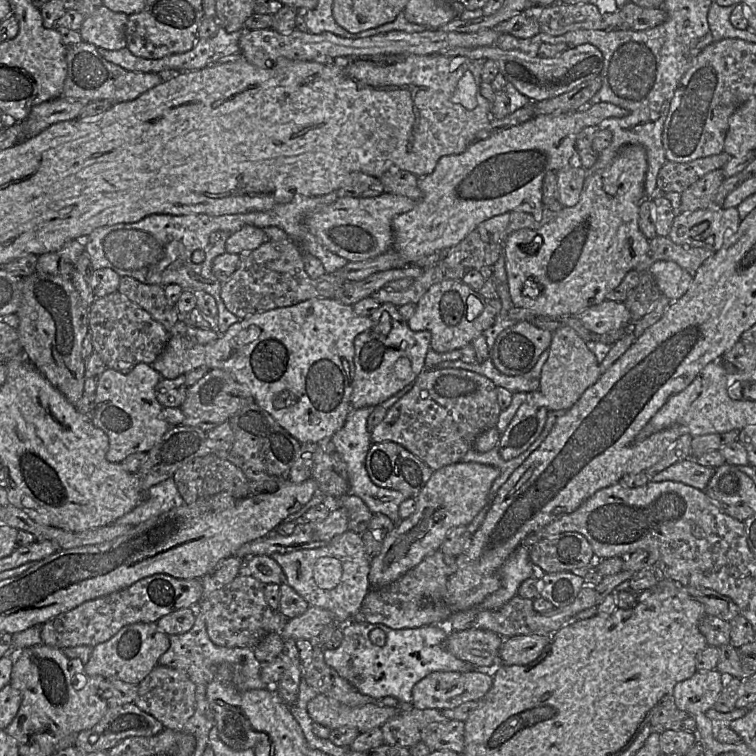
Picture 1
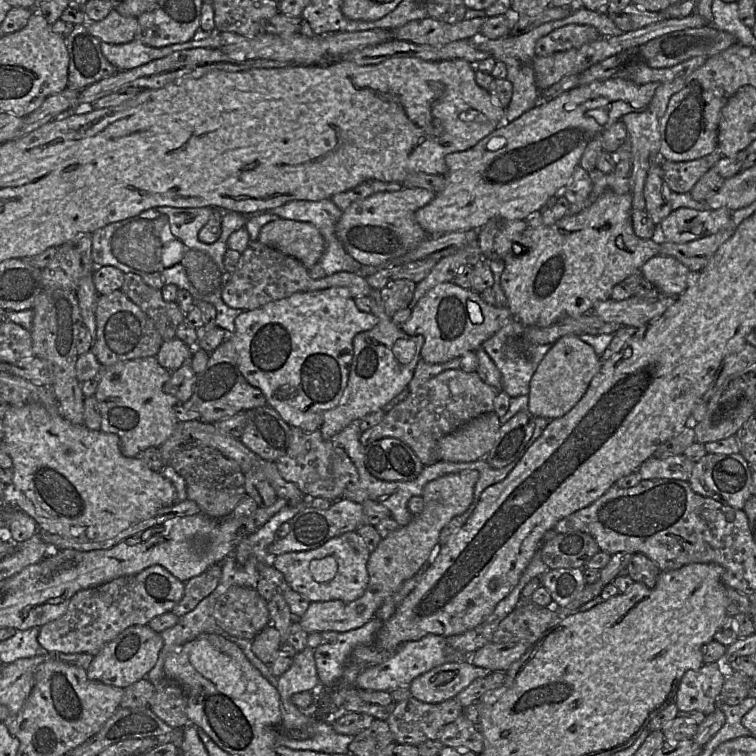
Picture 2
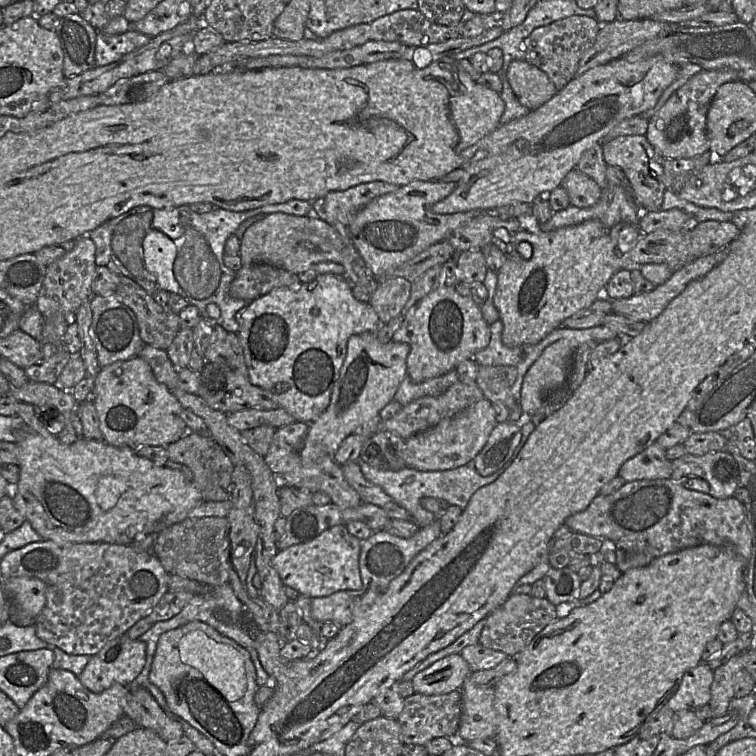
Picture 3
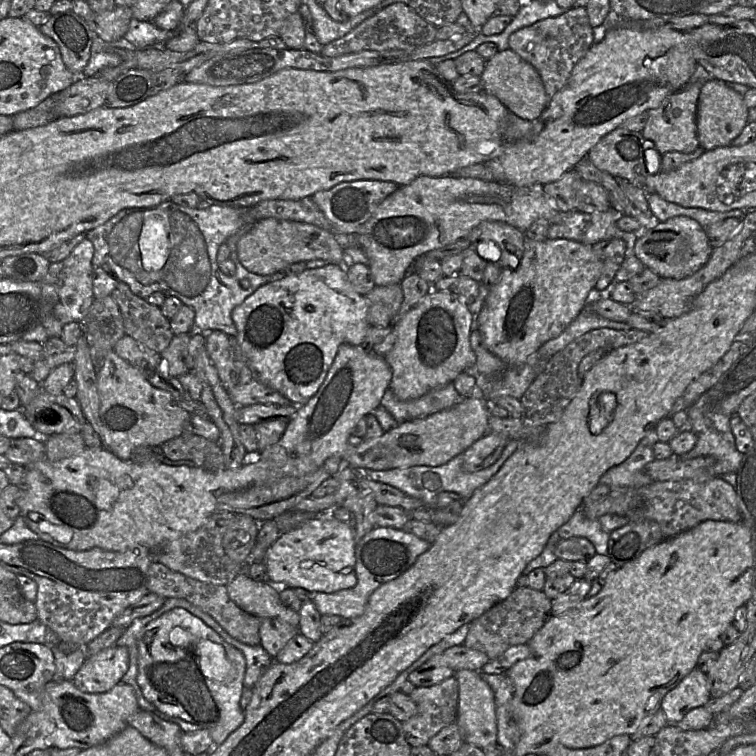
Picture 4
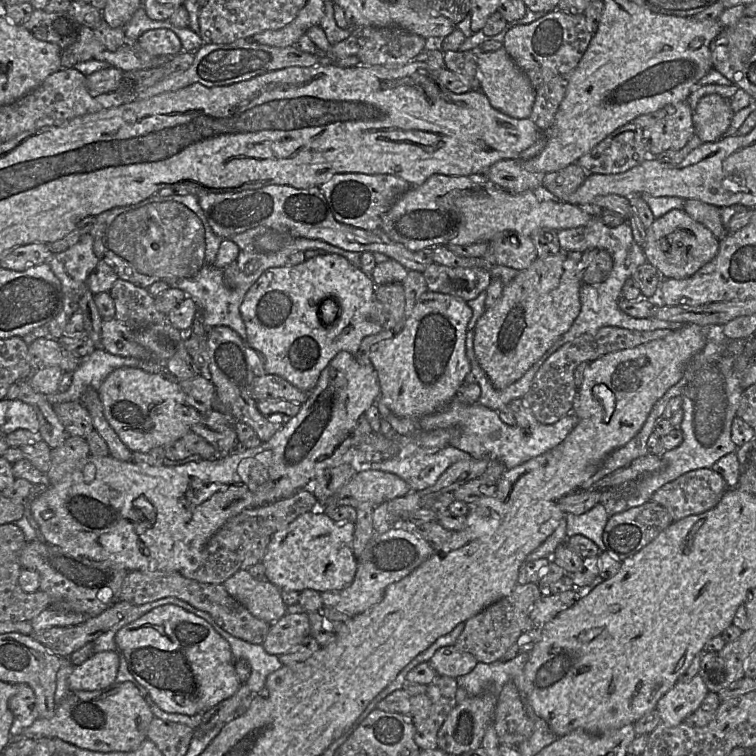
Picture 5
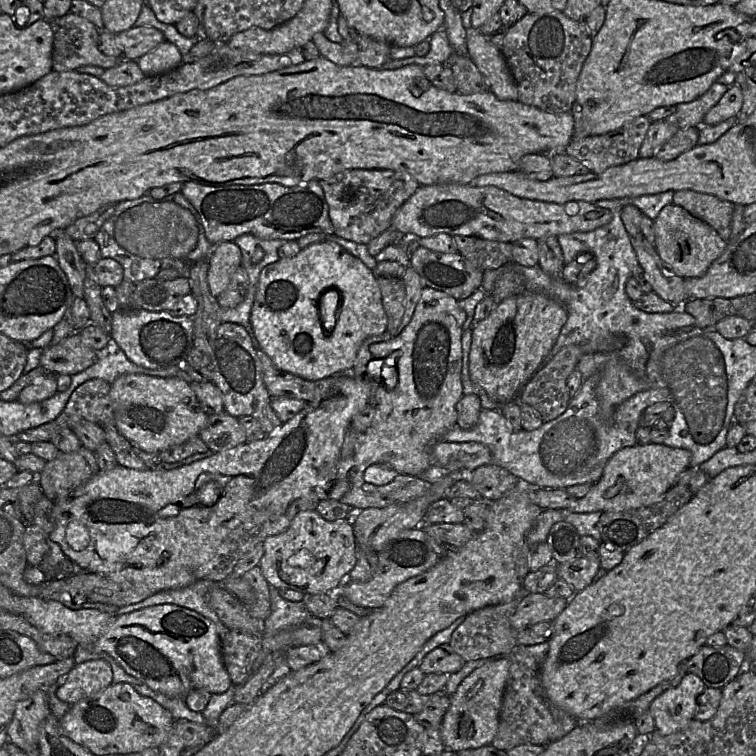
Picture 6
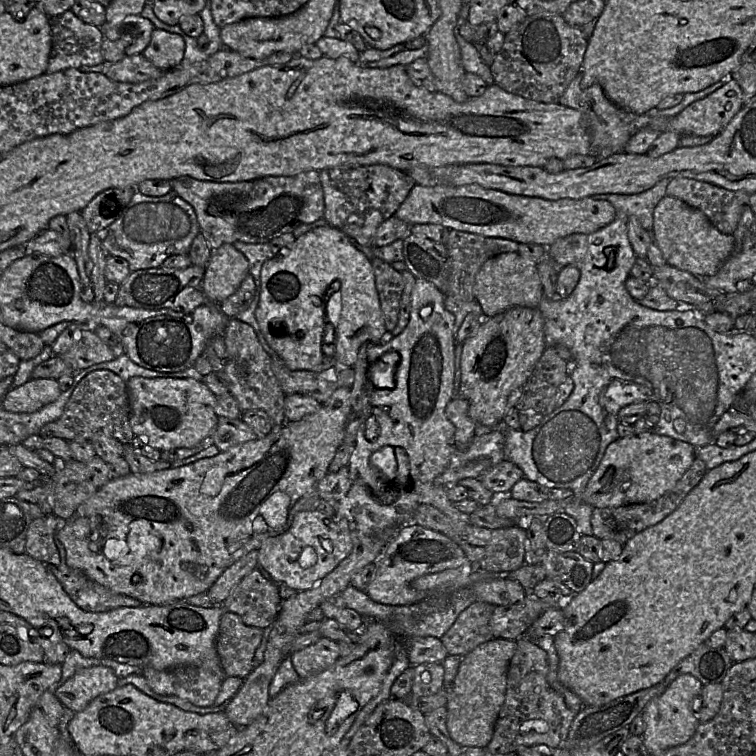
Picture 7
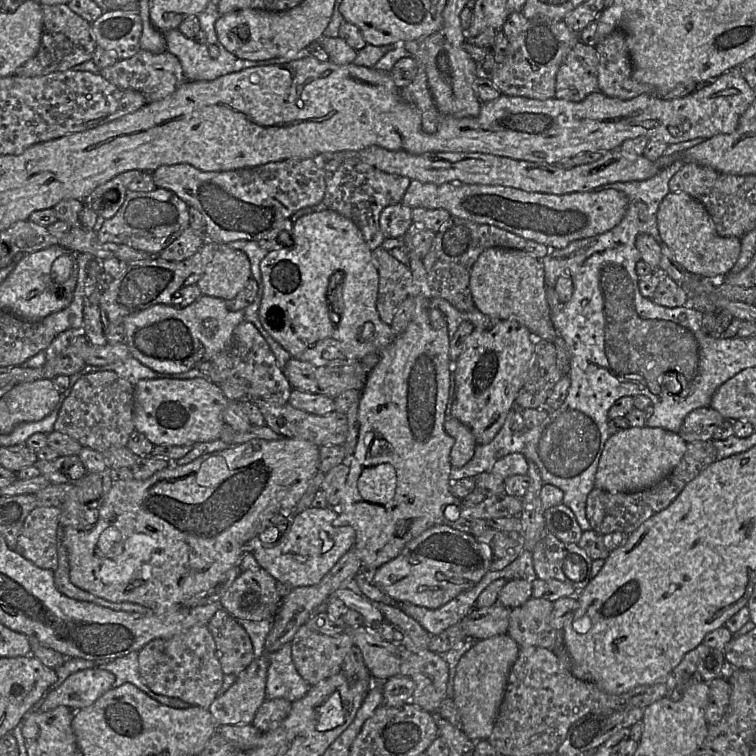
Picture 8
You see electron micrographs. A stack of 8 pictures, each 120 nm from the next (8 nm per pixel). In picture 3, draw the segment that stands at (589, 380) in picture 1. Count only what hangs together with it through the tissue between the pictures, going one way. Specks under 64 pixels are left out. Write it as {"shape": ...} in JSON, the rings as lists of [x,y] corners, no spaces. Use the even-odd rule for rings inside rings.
{"shape":[[[558,340],[531,365],[523,379],[519,400],[523,414],[534,415],[542,405],[544,392],[564,384],[575,349],[569,340]]]}

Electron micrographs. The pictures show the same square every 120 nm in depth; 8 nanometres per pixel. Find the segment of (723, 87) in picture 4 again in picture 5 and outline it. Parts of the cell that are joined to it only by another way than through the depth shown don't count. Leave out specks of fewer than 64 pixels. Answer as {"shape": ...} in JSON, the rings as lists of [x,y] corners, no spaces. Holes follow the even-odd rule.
{"shape":[[[719,94],[705,95],[693,112],[695,134],[702,142],[717,141],[725,136],[733,115],[729,99]]]}

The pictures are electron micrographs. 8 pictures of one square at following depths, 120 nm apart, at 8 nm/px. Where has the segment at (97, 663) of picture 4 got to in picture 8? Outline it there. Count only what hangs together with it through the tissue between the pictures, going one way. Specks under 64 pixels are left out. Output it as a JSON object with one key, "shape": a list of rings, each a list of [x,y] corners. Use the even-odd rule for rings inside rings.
{"shape":[[[84,669],[71,674],[43,701],[39,711],[47,712],[59,706],[70,708],[74,713],[92,705],[112,689],[115,676],[102,669]]]}

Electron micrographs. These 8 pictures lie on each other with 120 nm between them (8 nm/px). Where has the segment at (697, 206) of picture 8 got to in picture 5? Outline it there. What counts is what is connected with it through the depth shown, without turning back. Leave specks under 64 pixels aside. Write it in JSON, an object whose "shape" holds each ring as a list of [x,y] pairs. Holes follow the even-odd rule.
{"shape":[[[672,209],[660,218],[656,218],[647,229],[643,250],[647,261],[656,267],[662,278],[684,279],[692,276],[716,256],[719,243],[720,240],[707,227],[695,221],[684,210]]]}

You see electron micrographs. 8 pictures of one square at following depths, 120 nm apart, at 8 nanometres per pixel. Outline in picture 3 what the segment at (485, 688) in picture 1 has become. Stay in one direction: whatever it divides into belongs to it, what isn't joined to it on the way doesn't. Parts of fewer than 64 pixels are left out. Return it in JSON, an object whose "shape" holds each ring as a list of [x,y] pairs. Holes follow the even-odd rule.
{"shape":[[[451,654],[418,672],[411,682],[415,693],[442,695],[460,690],[471,672],[469,664],[460,654]]]}

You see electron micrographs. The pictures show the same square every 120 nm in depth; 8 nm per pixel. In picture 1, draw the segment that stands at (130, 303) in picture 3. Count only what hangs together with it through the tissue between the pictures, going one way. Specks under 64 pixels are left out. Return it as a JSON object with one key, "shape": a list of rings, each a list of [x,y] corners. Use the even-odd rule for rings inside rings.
{"shape":[[[122,276],[118,291],[147,311],[168,332],[182,317],[177,311],[176,304],[167,299],[161,285],[149,285],[133,277]]]}

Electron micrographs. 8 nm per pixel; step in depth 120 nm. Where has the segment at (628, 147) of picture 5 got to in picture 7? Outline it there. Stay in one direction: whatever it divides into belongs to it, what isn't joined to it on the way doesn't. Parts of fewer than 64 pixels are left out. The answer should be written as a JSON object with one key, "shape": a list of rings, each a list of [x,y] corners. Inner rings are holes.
{"shape":[[[578,74],[568,85],[559,100],[559,104],[579,111],[583,117],[585,127],[590,136],[591,155],[598,159],[609,157],[613,154],[625,151],[629,139],[638,131],[647,128],[651,115],[657,110],[651,110],[646,114],[638,115],[618,107],[609,99],[602,87],[594,83],[590,87],[581,87],[582,74]]]}

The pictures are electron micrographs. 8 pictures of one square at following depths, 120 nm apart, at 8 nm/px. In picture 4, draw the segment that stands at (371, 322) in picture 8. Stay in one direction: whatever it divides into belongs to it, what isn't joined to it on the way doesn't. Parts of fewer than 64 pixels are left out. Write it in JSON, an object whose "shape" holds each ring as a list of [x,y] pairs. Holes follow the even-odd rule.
{"shape":[[[327,264],[307,268],[298,274],[288,274],[282,279],[260,286],[232,311],[237,329],[233,339],[240,357],[254,371],[258,380],[281,393],[294,405],[309,401],[324,382],[342,344],[361,345],[371,325],[368,322],[368,300],[353,288],[348,280],[345,265]]]}

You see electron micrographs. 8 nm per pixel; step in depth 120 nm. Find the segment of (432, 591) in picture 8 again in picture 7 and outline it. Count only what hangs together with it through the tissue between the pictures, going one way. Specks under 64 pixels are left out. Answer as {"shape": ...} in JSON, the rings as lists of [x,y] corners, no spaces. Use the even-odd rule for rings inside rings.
{"shape":[[[408,523],[398,529],[375,563],[375,577],[367,586],[365,593],[375,602],[392,606],[411,606],[425,598],[424,593],[411,586],[412,581],[422,575],[471,567],[464,551],[450,537],[414,523]]]}

